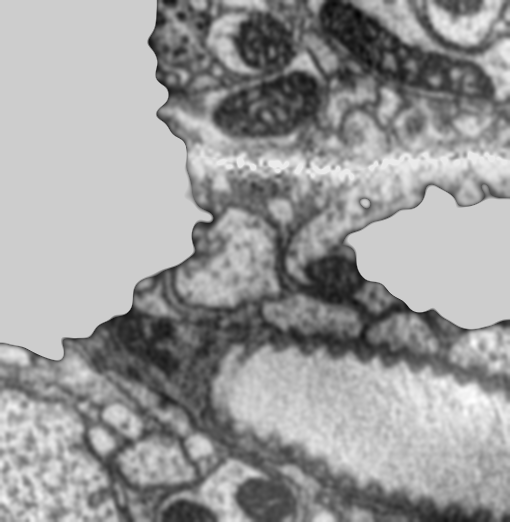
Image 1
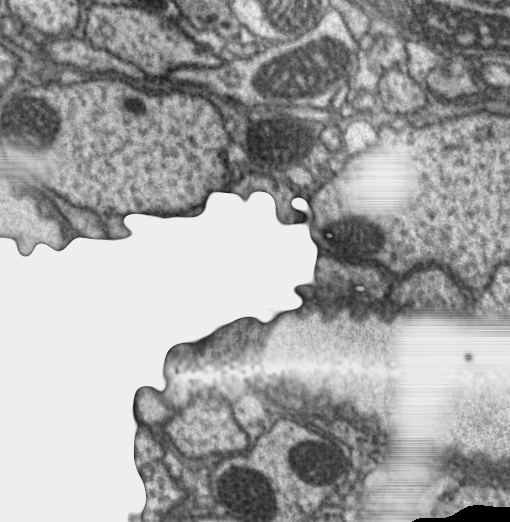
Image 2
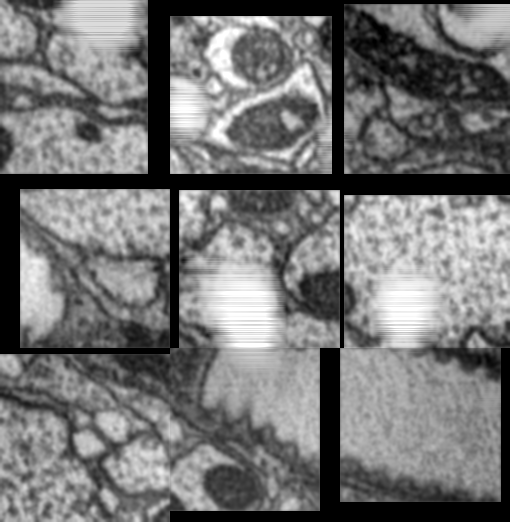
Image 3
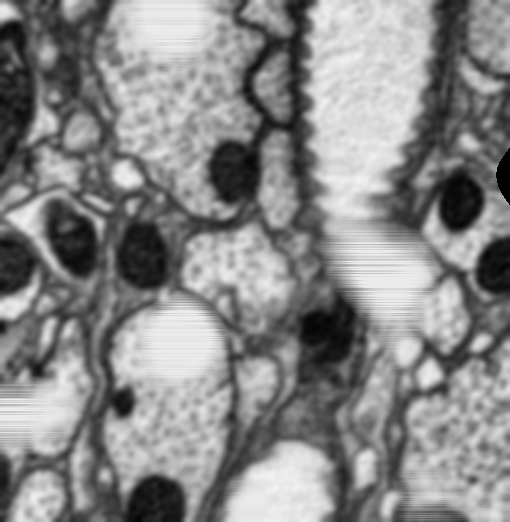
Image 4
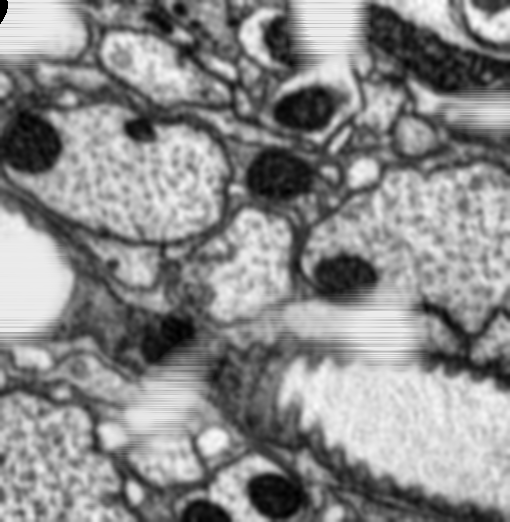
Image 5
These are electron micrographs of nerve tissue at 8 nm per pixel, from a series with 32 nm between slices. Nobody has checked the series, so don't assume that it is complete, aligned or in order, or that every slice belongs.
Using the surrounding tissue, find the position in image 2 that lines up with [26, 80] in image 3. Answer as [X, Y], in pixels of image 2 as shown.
[69, 55]

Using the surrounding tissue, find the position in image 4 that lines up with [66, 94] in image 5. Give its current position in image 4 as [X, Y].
[101, 480]

